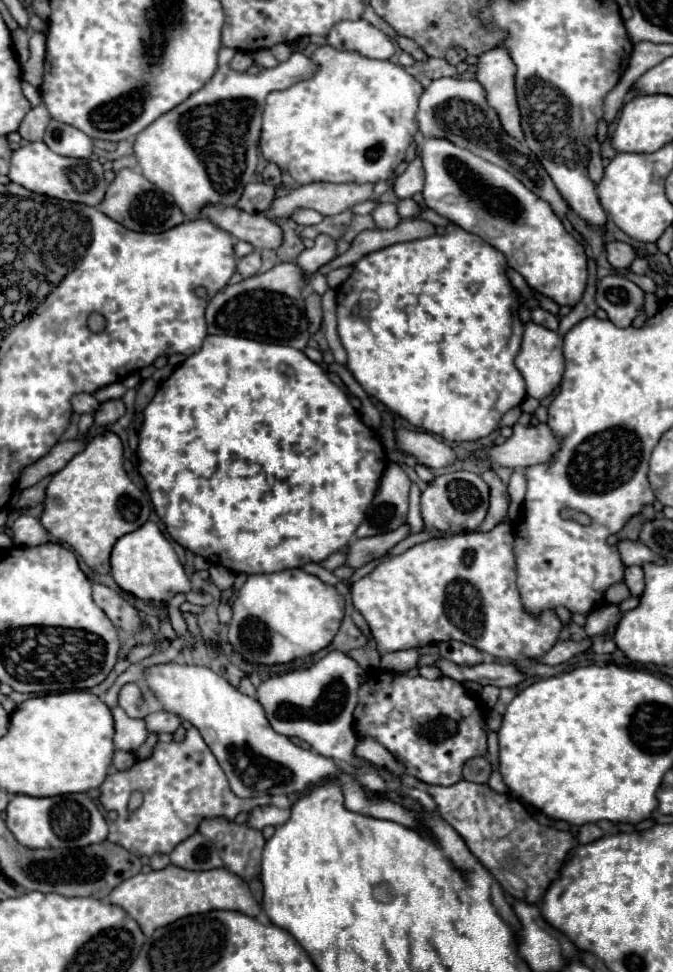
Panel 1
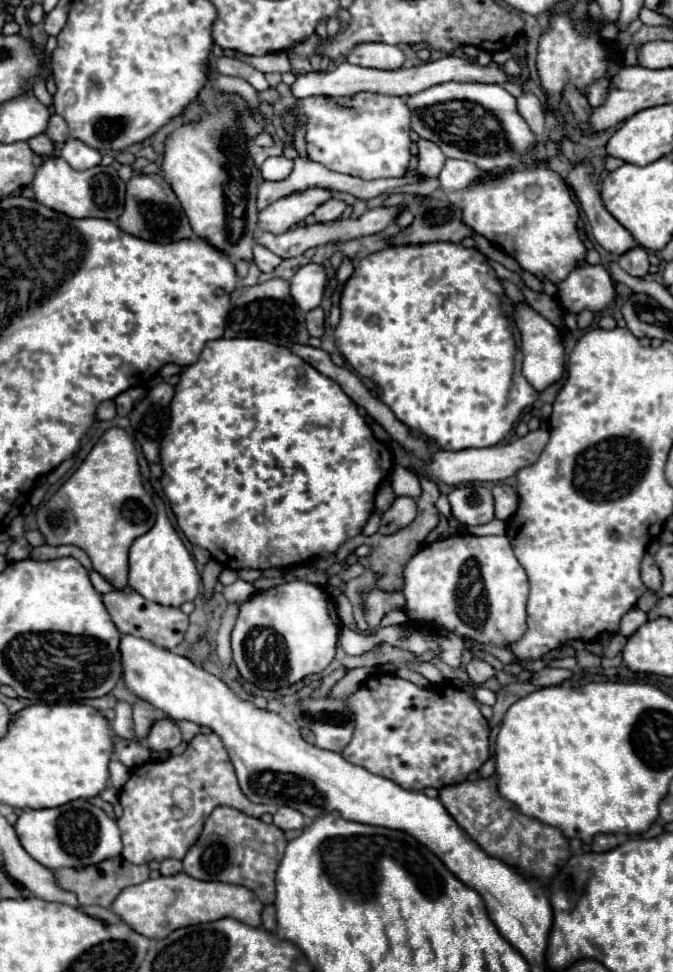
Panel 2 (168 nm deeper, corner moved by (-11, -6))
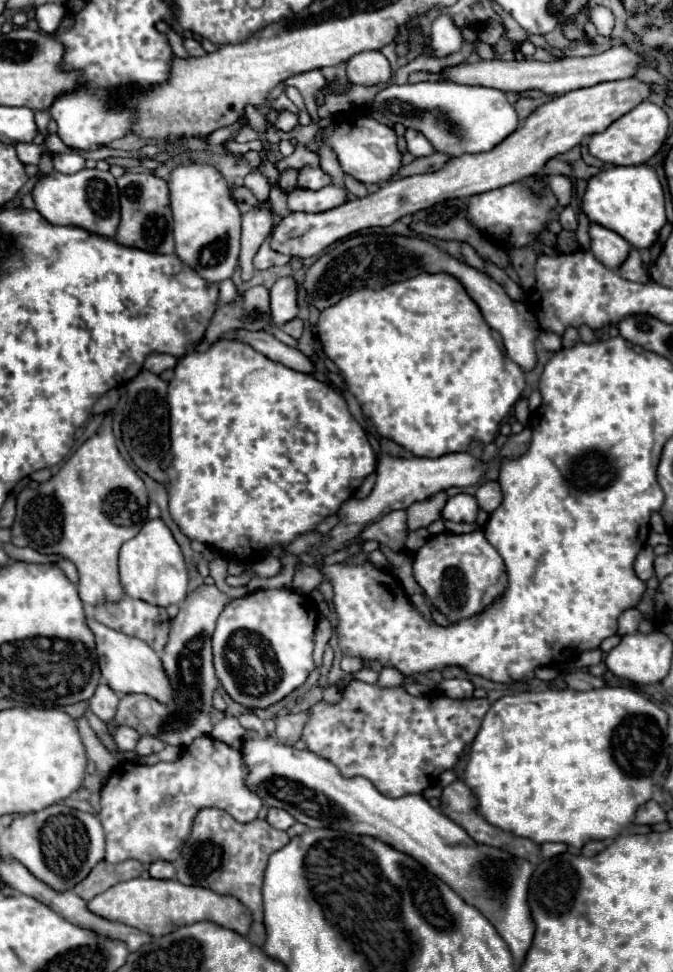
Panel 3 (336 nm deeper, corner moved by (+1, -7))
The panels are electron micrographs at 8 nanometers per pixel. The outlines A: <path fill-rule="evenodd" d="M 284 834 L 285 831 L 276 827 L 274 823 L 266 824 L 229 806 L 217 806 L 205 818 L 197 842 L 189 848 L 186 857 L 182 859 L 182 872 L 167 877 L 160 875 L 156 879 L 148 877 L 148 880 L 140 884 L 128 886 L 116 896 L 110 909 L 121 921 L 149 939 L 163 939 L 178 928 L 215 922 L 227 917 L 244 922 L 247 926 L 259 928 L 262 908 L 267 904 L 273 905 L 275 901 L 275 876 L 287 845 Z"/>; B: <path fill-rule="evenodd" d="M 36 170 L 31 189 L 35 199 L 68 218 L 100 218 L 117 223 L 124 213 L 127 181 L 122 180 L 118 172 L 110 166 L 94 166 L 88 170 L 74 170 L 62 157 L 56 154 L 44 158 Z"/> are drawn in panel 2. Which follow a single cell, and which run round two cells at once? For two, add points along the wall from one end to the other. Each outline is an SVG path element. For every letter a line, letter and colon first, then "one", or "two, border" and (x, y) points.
A: two, border (182, 871), (197, 879), (241, 884), (247, 887), (264, 904)
B: one

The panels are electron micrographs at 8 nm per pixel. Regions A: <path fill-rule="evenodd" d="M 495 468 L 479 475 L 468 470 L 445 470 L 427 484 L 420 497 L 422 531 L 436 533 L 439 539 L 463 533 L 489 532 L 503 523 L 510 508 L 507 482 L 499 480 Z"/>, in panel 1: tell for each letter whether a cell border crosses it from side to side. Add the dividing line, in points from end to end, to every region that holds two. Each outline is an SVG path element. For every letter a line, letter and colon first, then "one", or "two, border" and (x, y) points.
A: two, border (480, 475), (489, 489), (488, 510), (480, 525), (480, 530)

